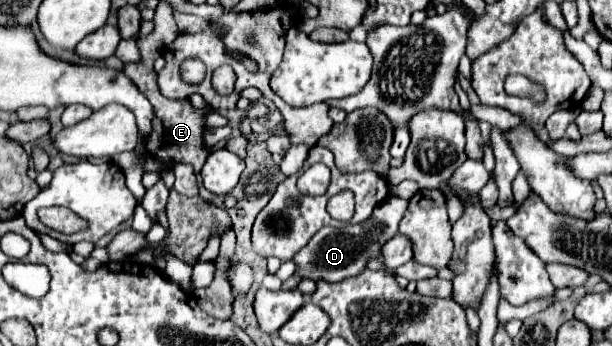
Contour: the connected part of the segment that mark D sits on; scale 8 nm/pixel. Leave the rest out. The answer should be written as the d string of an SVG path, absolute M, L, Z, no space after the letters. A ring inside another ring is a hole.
M390 196L390 198L386 198L386 202L380 202L374 208L372 216L362 224L354 224L354 226L348 224L348 226L342 226L342 228L330 228L330 226L322 228L294 256L296 272L294 272L294 276L290 276L282 284L282 288L286 288L286 290L296 288L302 278L310 278L314 282L318 282L318 280L342 282L344 278L358 276L366 268L370 258L380 256L380 248L384 246L384 242L390 240L398 232L398 222L402 220L402 214L406 212L406 206L408 206L408 200Z

